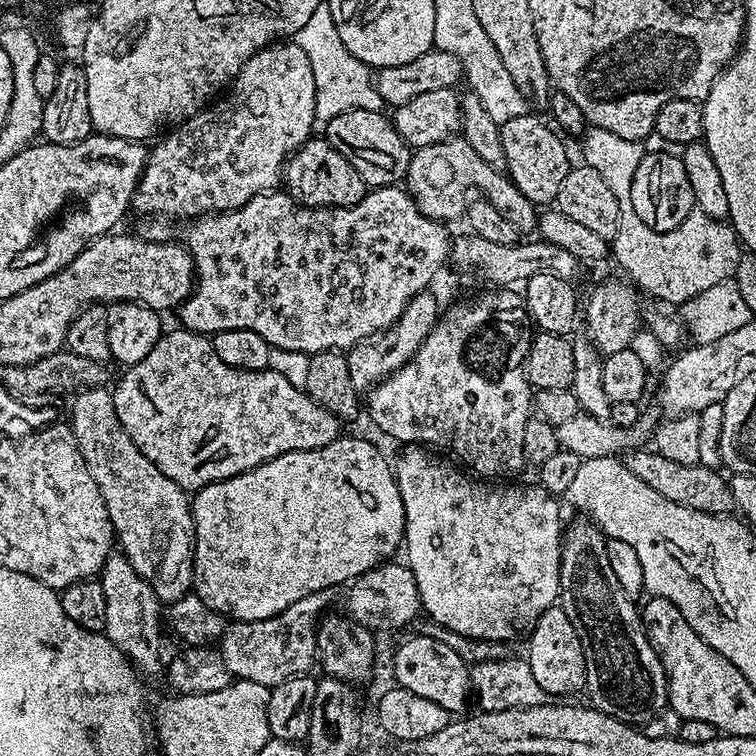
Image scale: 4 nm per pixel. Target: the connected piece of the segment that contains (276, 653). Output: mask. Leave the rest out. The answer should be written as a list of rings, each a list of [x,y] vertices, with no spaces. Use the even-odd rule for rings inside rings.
[[[327,591],[315,592],[294,602],[277,616],[265,620],[229,623],[218,641],[218,653],[231,675],[238,680],[275,686],[292,676],[307,673],[312,660],[314,664],[318,656],[316,647],[318,617],[325,611],[323,608],[328,596]]]

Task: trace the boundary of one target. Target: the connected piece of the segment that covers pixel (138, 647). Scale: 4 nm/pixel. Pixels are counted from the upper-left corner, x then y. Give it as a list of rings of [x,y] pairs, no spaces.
[[[113,552],[104,563],[100,581],[106,597],[106,626],[104,635],[114,642],[139,673],[156,674],[163,671],[161,603],[153,588],[135,572],[124,554]]]

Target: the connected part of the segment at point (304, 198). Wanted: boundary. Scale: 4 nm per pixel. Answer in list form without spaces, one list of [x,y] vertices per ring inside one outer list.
[[[310,138],[301,148],[289,155],[282,173],[288,195],[307,208],[349,208],[356,204],[366,191],[363,178],[323,138]]]

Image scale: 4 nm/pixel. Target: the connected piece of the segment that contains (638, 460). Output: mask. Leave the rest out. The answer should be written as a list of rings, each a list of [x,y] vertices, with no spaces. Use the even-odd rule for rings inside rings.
[[[629,450],[623,453],[622,463],[628,467],[634,478],[642,478],[650,490],[658,490],[662,498],[670,502],[678,502],[678,506],[686,506],[690,510],[708,512],[712,516],[723,517],[724,512],[736,508],[734,494],[727,479],[720,477],[719,471],[702,468],[695,464],[683,464],[682,462],[670,462],[670,458],[661,456],[655,450],[640,452],[644,450]]]

